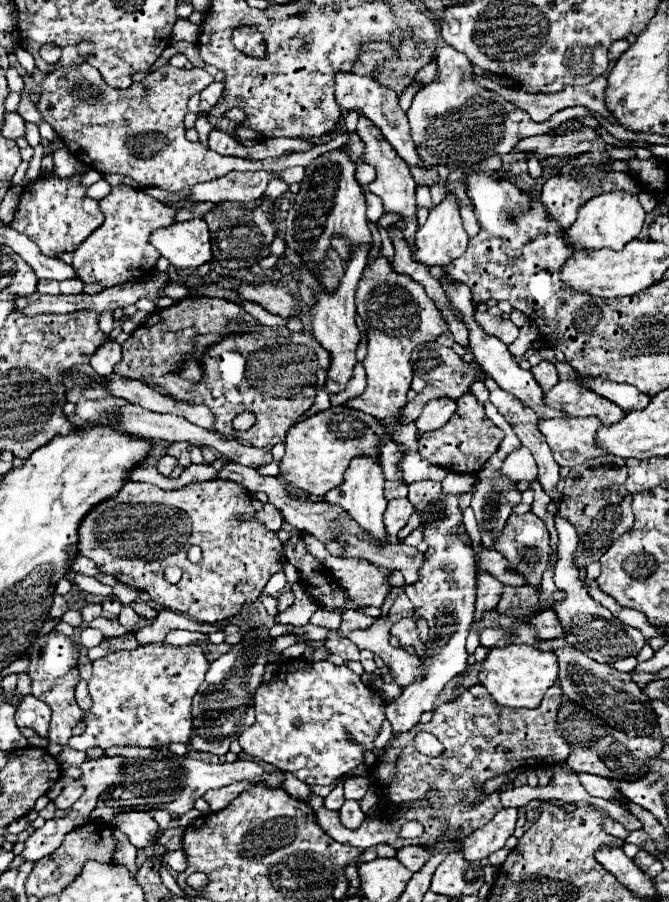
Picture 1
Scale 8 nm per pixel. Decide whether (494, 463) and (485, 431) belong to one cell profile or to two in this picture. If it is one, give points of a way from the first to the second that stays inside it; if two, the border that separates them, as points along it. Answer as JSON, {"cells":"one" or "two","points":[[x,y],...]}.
{"cells":"two","points":[[477,473],[483,469],[485,462],[497,451],[501,440],[504,438],[503,430],[497,428],[485,412]]}

